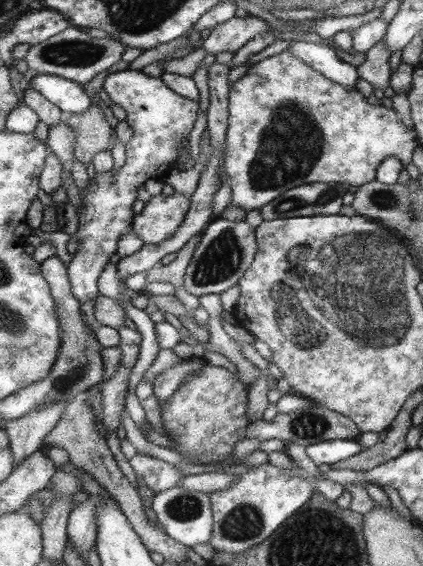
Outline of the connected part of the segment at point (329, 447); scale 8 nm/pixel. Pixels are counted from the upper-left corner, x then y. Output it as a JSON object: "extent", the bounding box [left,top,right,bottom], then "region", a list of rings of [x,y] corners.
{"extent":[304,439,361,466],"region":[[[333,439],[331,441],[320,441],[313,445],[304,447],[305,455],[317,466],[319,464],[337,463],[349,459],[355,453],[361,451],[359,442],[349,439]]]}

